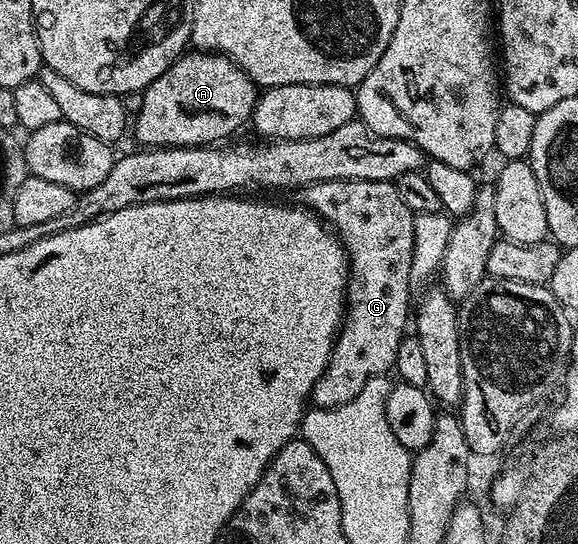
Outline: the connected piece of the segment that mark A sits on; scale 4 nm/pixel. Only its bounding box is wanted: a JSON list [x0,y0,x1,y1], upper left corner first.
[132,50,259,148]

